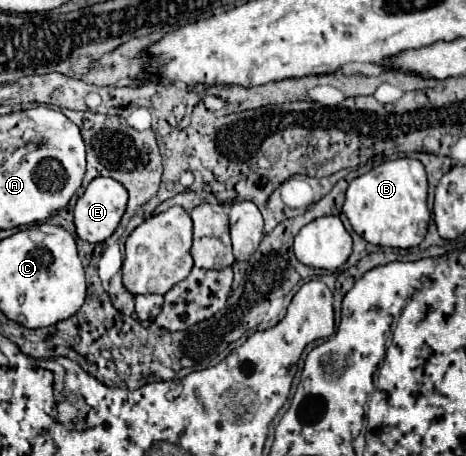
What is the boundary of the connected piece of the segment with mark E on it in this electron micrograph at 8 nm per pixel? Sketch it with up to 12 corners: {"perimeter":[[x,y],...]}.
{"perimeter":[[94,178],[78,198],[74,224],[84,242],[104,242],[118,228],[128,192]]}

